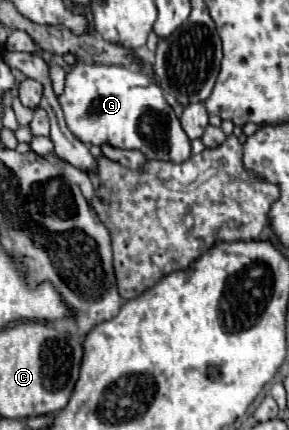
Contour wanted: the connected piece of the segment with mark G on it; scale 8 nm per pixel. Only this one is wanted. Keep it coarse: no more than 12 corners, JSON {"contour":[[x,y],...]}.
{"contour":[[78,62],[58,98],[84,144],[172,162],[190,138],[158,84]]}

